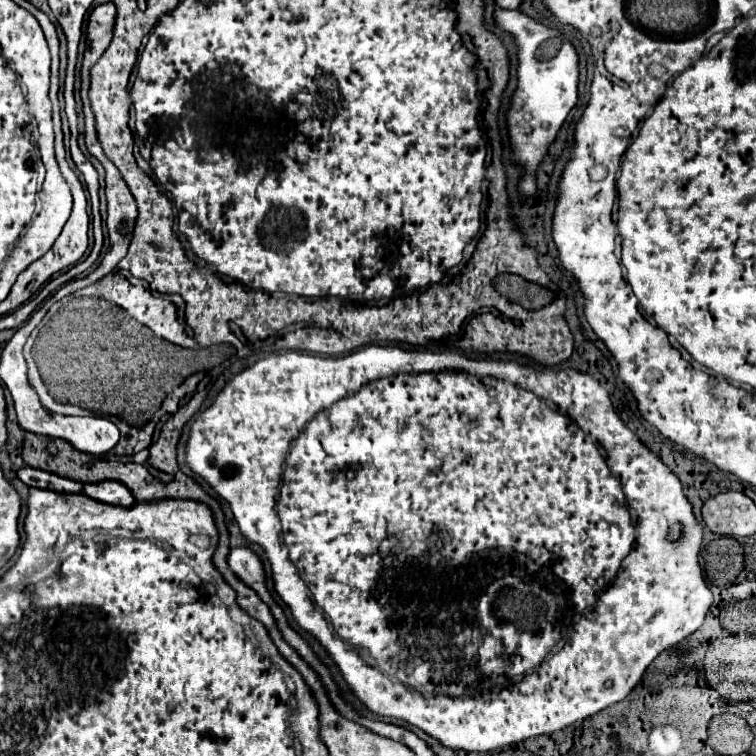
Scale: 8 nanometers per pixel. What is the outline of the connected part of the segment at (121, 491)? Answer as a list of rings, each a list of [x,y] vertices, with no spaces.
[[[103,481],[103,483],[85,485],[83,493],[89,495],[91,499],[97,499],[97,501],[103,501],[103,503],[111,503],[111,505],[123,505],[123,507],[131,507],[133,505],[133,495],[119,481]]]

